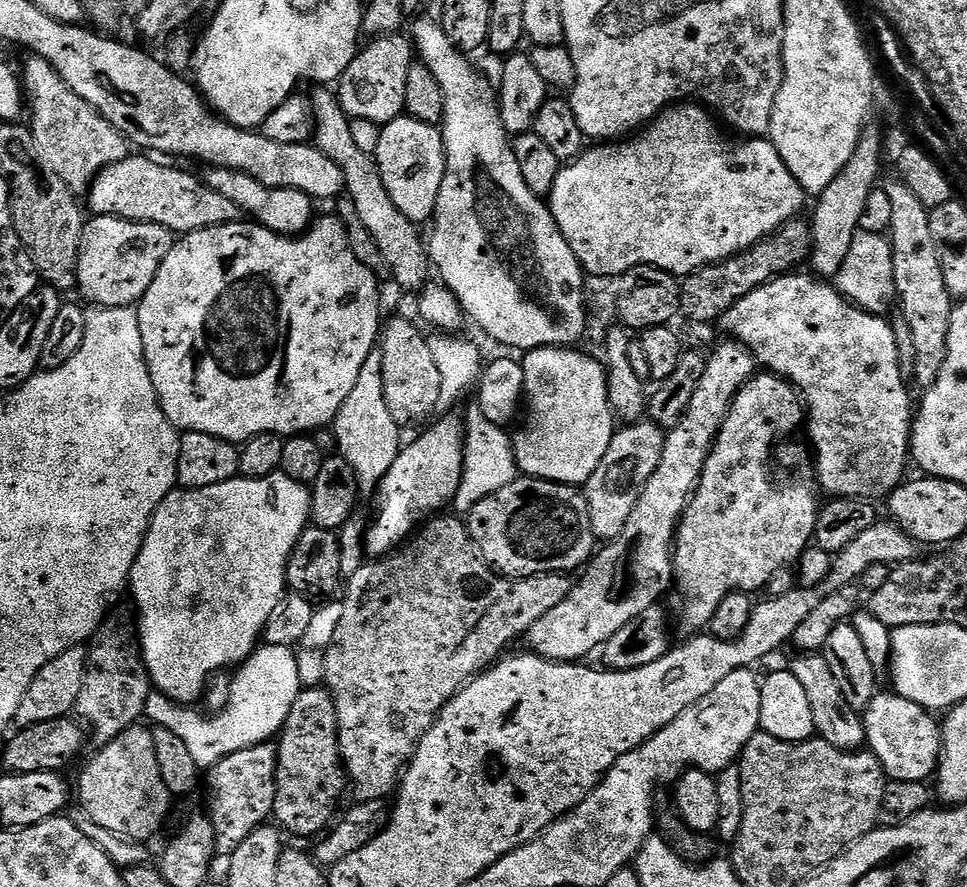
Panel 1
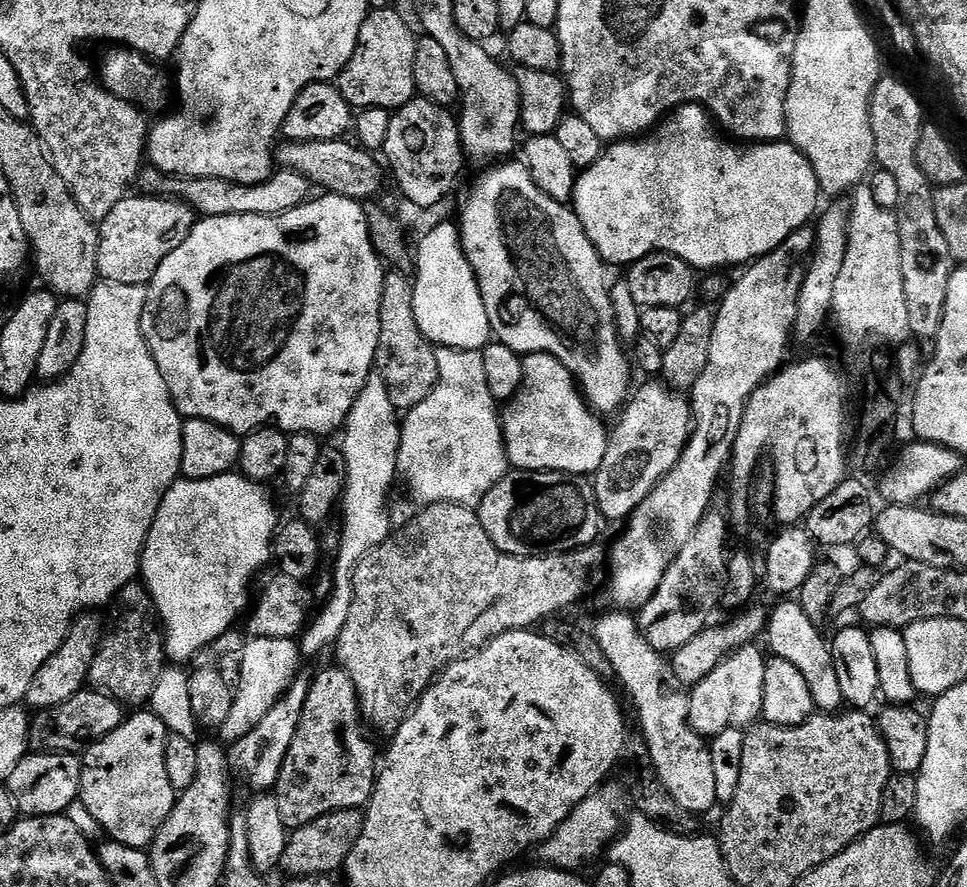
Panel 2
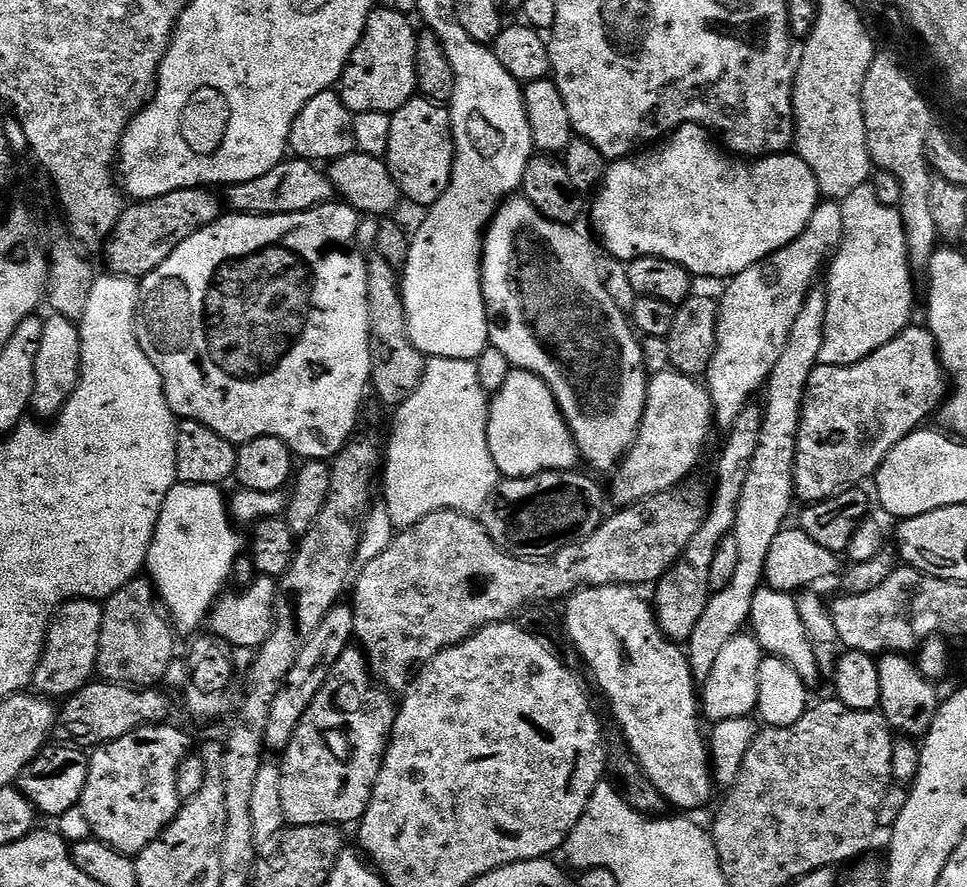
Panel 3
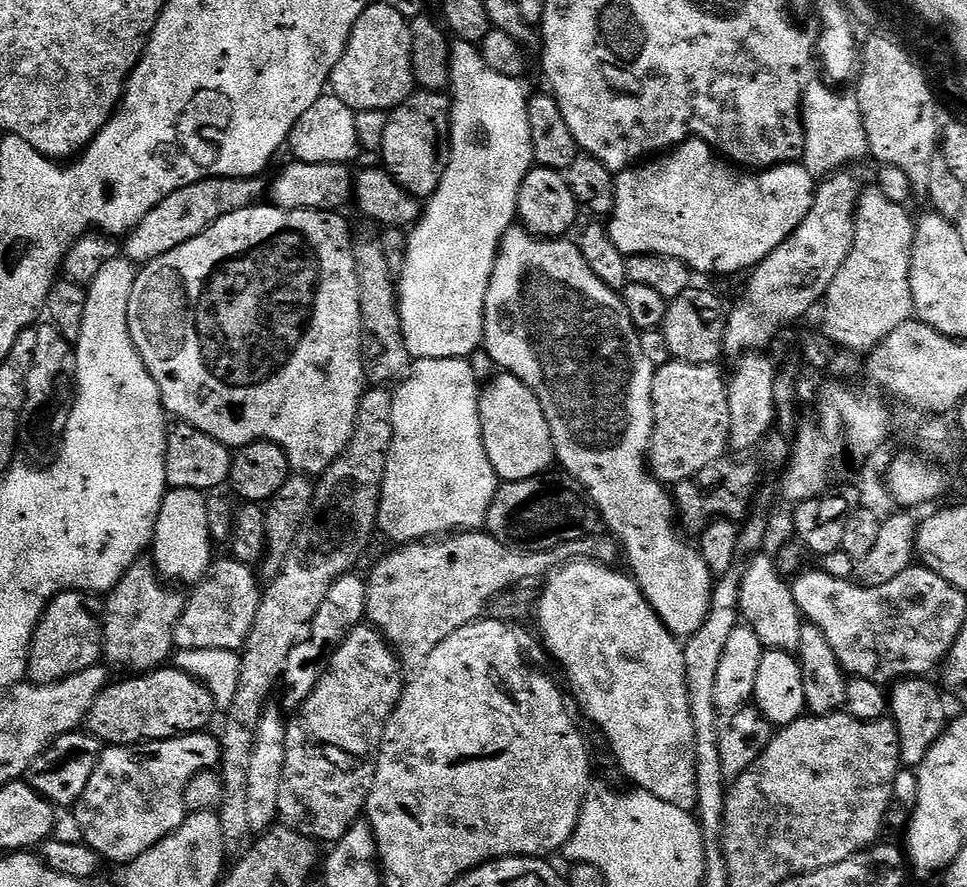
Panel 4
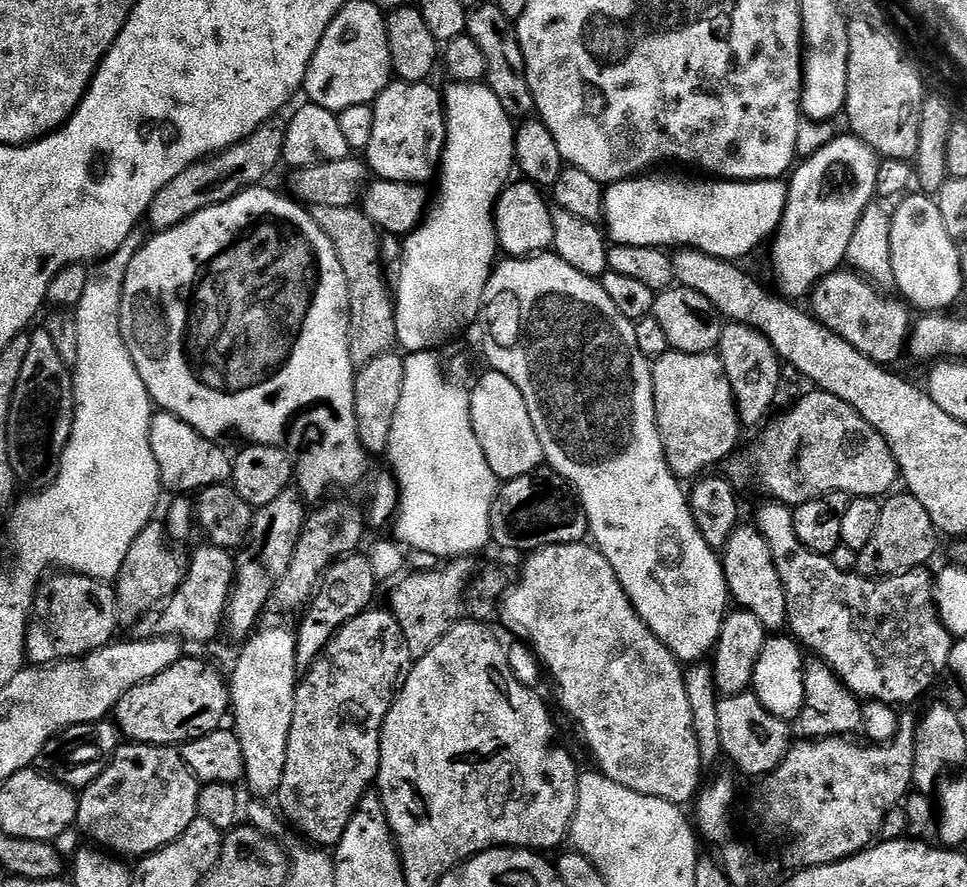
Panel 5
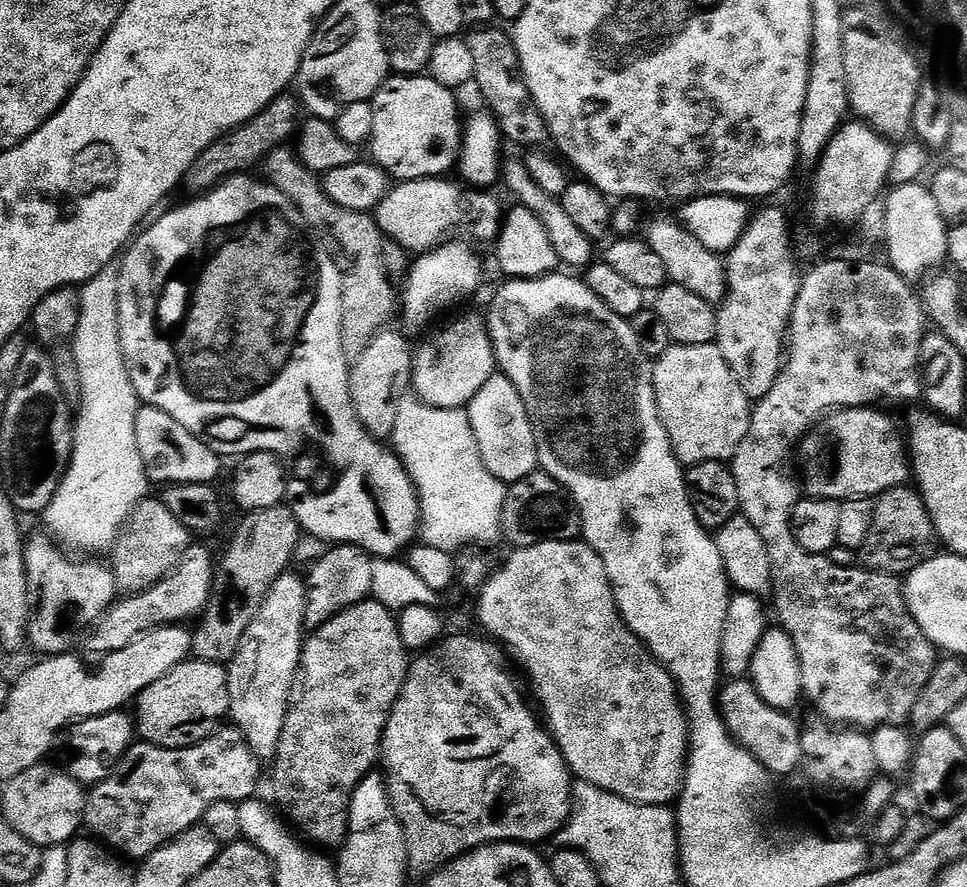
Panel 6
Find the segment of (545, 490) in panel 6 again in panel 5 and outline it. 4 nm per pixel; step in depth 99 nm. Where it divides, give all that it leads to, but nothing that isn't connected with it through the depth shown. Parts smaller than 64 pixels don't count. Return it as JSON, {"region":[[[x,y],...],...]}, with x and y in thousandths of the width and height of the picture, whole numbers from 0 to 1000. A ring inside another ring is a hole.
{"region":[[[558,534],[524,542],[509,572],[509,607],[529,622],[549,625],[574,613],[599,613],[609,603],[606,575],[595,555],[578,539],[562,541]]]}

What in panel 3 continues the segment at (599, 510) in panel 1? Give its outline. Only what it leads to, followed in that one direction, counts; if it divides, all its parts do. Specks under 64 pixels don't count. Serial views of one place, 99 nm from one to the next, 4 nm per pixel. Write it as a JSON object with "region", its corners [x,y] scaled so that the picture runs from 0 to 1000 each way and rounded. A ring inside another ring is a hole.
{"region":[[[698,417],[673,425],[670,431],[668,458],[664,467],[662,484],[658,487],[658,496],[643,520],[643,526],[640,529],[641,538],[634,543],[633,555],[631,550],[632,567],[634,564],[637,570],[660,568],[676,557],[691,555],[700,546],[706,546],[719,533],[716,531],[723,525],[724,517],[728,514],[728,504],[732,501],[732,490],[735,487],[738,487],[736,450],[731,436],[721,425],[710,424]]]}

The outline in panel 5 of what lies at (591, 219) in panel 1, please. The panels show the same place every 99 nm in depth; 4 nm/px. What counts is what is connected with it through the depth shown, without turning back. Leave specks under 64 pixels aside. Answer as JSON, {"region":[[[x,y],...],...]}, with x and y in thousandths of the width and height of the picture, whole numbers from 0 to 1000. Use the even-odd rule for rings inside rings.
{"region":[[[666,196],[661,201],[643,203],[628,218],[627,221],[627,262],[637,275],[647,277],[672,277],[673,280],[686,280],[688,282],[706,282],[717,280],[723,284],[734,286],[744,293],[768,294],[768,289],[774,289],[789,271],[797,272],[811,250],[811,238],[815,236],[817,212],[810,202],[805,203],[746,203],[744,201],[728,201],[732,203],[686,203],[678,196]]]}

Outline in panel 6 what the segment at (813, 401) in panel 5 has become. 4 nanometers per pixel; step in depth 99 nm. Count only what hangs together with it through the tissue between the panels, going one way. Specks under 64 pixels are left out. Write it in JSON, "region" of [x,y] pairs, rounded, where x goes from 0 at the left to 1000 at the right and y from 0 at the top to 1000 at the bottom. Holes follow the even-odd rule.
{"region":[[[899,458],[896,460],[871,460],[871,461],[868,461],[866,463],[859,466],[859,468],[857,468],[855,470],[855,472],[853,472],[851,475],[851,477],[849,477],[847,479],[847,481],[845,481],[841,486],[837,487],[836,490],[831,493],[831,495],[829,497],[829,506],[831,505],[831,514],[834,517],[836,517],[836,546],[835,546],[835,541],[834,541],[834,555],[835,555],[836,559],[848,559],[851,561],[851,564],[868,564],[870,566],[875,565],[875,564],[892,564],[895,561],[909,561],[909,559],[911,557],[913,557],[914,555],[918,555],[922,550],[930,550],[930,549],[938,547],[940,545],[940,541],[941,541],[941,510],[940,510],[940,506],[937,504],[936,493],[933,490],[933,487],[932,487],[933,493],[931,493],[931,487],[929,484],[927,484],[926,476],[922,475],[921,471],[918,470],[916,466],[910,464],[910,463],[914,463],[914,462],[907,462],[905,459],[902,459],[902,458]]]}

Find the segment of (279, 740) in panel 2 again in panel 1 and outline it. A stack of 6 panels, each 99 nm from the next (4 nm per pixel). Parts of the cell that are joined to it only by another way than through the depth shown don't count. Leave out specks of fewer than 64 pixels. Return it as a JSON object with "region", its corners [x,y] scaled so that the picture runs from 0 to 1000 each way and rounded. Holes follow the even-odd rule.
{"region":[[[276,837],[241,848],[218,862],[213,870],[213,884],[223,892],[223,912],[217,923],[223,931],[223,958],[238,963],[263,936],[278,928],[285,914],[285,869],[287,868],[289,842]]]}

